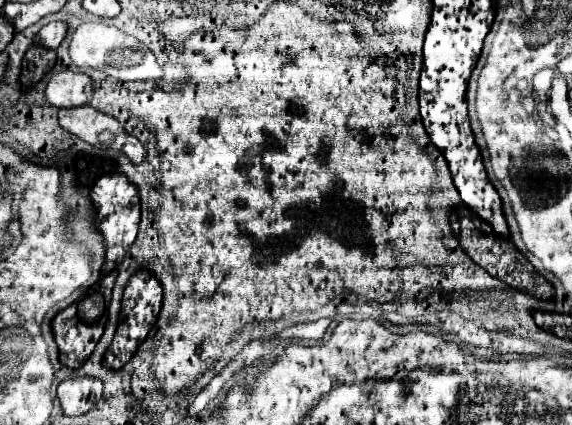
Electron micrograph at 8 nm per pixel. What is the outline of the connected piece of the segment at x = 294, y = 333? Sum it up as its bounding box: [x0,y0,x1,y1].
[280,319,330,341]

